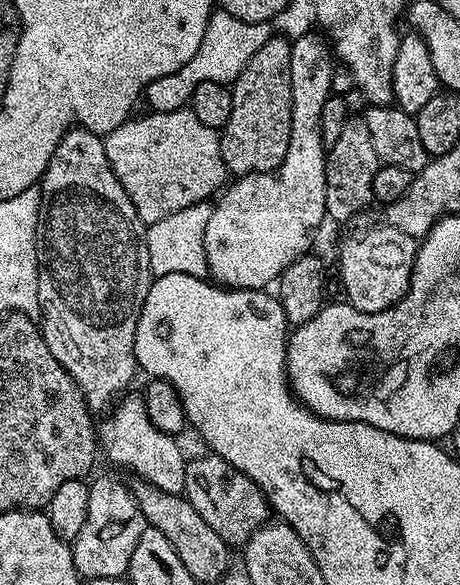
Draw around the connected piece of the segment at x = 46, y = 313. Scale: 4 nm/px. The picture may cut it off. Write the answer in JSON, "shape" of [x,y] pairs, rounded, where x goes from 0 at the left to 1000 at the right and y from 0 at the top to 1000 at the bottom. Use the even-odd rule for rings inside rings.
{"shape":[[[159,217],[141,227],[139,236],[126,244],[126,251],[117,251],[117,265],[109,265],[109,279],[100,285],[96,301],[83,311],[83,321],[89,330],[89,361],[80,381],[80,439],[87,453],[83,456],[83,518],[87,520],[87,542],[93,544],[96,585],[100,593],[109,593],[109,607],[117,607],[117,614],[126,614],[126,621],[135,621],[135,627],[143,627],[143,634],[161,648],[161,655],[170,655],[193,699],[202,708],[217,709],[224,699],[235,703],[246,697],[248,687],[272,670],[267,665],[293,648],[296,638],[300,639],[296,602],[291,600],[296,561],[304,533],[317,518],[317,504],[335,479],[326,456],[326,436],[317,429],[317,386],[300,368],[300,361],[291,361],[291,347],[283,347],[274,323],[265,320],[265,313],[257,313],[257,299],[248,299],[248,292],[239,285],[239,272],[230,272],[226,234],[215,227],[198,227],[193,221]]]}

